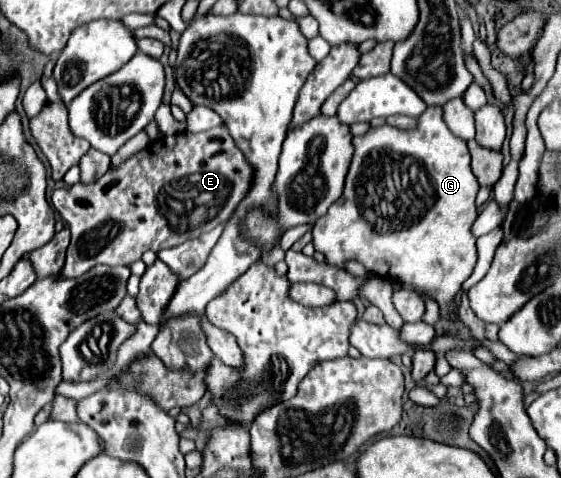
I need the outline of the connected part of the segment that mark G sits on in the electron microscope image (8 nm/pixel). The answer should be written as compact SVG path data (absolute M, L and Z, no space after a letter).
M427 107L427 111L419 117L417 129L399 131L391 125L383 125L369 129L363 137L355 137L353 145L355 155L345 179L343 195L313 227L315 249L321 251L331 265L343 267L347 259L357 259L369 273L395 277L397 281L411 285L425 297L437 301L441 319L455 321L455 295L477 263L477 247L475 237L471 235L471 225L477 219L475 197L479 193L479 181L471 169L467 141L455 137L447 129L441 107Z

